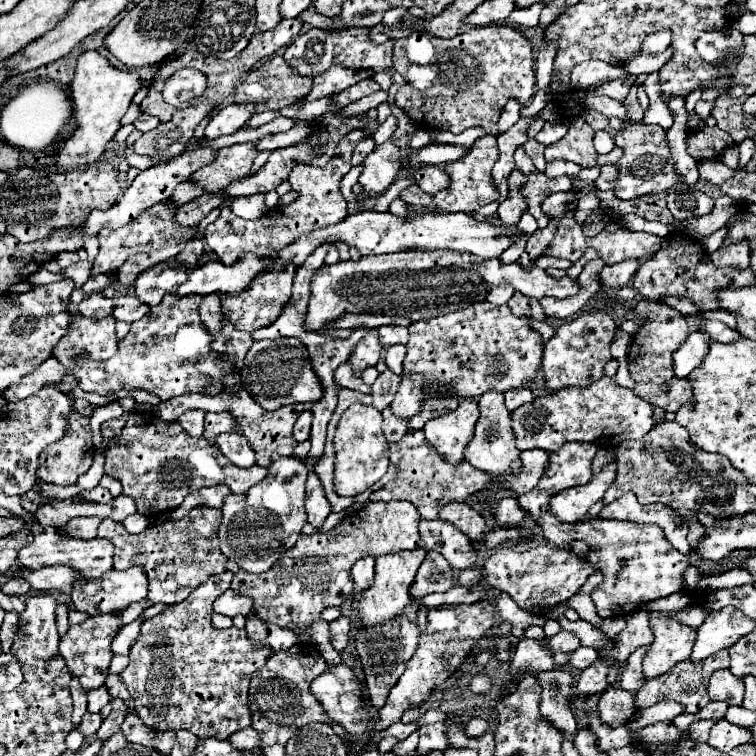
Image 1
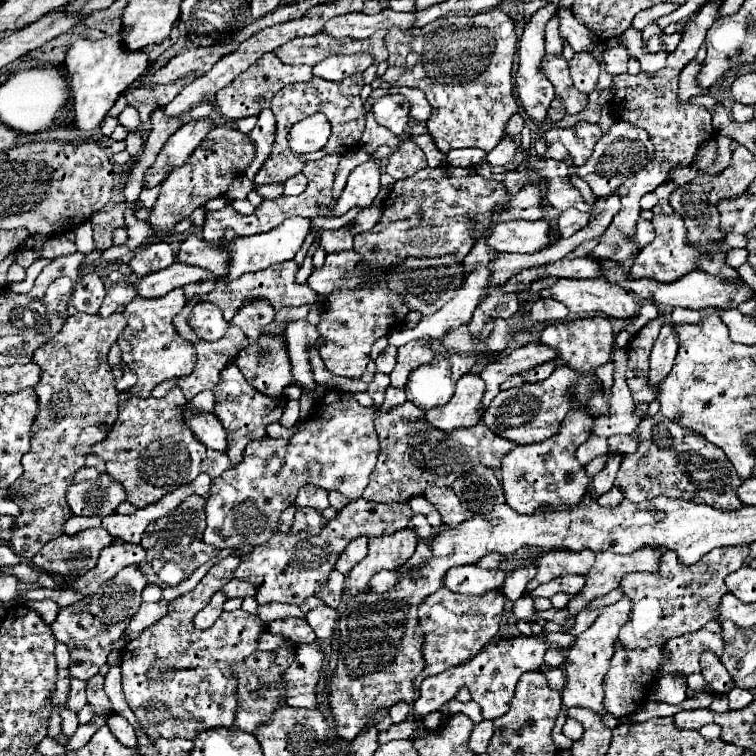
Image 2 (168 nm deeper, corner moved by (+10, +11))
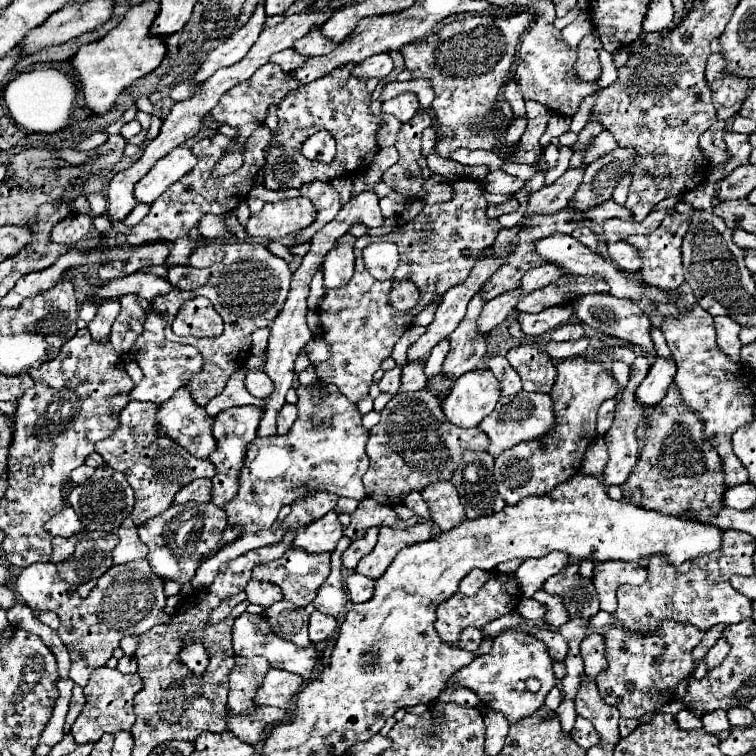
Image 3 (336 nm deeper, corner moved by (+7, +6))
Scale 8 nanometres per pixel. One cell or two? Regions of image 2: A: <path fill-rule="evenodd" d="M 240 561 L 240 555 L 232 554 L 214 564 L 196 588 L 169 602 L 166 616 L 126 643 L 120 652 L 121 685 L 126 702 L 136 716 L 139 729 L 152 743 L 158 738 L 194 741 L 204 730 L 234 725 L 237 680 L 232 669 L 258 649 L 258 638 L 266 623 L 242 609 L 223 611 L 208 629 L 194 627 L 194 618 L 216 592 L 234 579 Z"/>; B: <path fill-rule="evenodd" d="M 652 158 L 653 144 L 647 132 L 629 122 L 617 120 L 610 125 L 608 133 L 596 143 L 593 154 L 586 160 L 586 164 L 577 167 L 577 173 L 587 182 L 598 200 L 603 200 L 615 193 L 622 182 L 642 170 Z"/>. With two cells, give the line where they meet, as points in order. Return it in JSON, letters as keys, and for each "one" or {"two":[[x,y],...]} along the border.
{"A":"one","B":"one"}

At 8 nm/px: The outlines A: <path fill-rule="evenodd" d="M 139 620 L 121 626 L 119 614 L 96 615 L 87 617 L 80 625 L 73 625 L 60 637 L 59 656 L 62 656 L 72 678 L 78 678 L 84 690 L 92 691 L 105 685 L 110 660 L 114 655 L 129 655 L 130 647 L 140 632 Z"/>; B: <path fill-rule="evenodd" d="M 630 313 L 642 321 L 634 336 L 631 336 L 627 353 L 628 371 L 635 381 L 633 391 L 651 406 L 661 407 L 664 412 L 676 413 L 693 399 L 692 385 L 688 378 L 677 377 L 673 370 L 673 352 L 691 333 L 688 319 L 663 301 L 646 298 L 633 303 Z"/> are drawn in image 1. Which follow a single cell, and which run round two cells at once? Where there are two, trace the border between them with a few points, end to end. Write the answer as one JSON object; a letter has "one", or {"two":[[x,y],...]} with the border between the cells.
{"A":{"two":[[121,626],[110,642],[113,655]]},"B":"one"}

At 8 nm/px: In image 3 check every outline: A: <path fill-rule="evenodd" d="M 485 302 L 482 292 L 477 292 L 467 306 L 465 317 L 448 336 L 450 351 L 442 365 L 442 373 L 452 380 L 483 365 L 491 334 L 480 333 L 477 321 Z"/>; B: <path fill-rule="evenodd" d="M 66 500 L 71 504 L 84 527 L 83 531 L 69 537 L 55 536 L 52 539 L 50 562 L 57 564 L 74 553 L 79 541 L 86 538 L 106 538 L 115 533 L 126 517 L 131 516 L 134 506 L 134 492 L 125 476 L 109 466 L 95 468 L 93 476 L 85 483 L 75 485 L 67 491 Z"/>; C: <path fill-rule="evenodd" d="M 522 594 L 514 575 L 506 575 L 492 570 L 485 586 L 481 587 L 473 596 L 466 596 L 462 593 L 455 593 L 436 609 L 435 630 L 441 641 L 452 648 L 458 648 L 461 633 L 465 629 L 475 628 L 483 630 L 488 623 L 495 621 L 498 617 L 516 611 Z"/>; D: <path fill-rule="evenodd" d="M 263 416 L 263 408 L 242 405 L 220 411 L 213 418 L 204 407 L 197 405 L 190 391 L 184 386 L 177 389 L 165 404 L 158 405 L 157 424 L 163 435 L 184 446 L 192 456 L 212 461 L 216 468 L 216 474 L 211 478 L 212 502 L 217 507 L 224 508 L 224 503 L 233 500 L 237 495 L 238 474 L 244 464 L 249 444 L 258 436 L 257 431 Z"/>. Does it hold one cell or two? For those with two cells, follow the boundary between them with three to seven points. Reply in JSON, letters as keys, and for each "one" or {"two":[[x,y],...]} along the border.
{"A":"one","B":{"two":[[84,530],[97,529],[112,533]]},"C":"one","D":{"two":[[214,418],[211,432],[216,441],[216,448],[209,457]]}}

